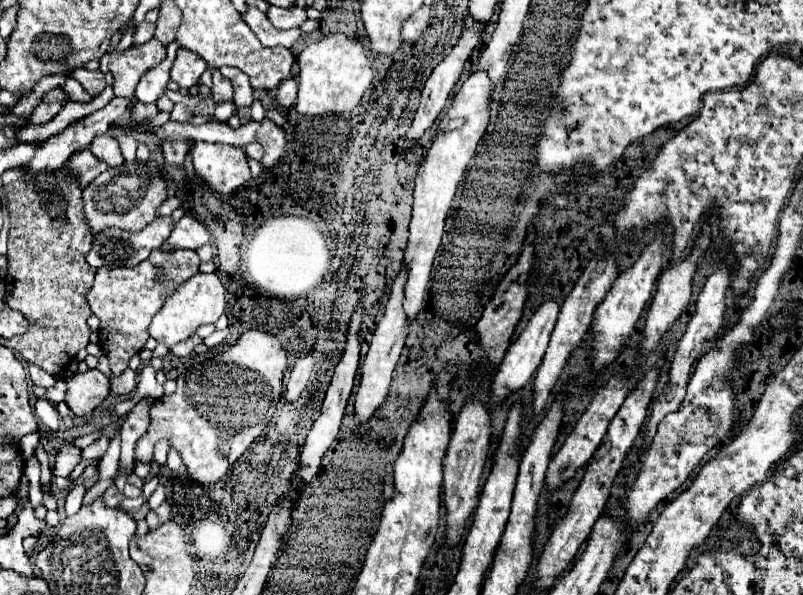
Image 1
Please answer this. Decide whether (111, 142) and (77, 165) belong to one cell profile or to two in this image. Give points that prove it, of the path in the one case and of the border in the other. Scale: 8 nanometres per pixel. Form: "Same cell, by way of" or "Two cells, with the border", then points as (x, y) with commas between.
Two cells, with the border (89, 148), (91, 150), (91, 153), (97, 156), (97, 159), (101, 159), (101, 161), (104, 161), (110, 168)

